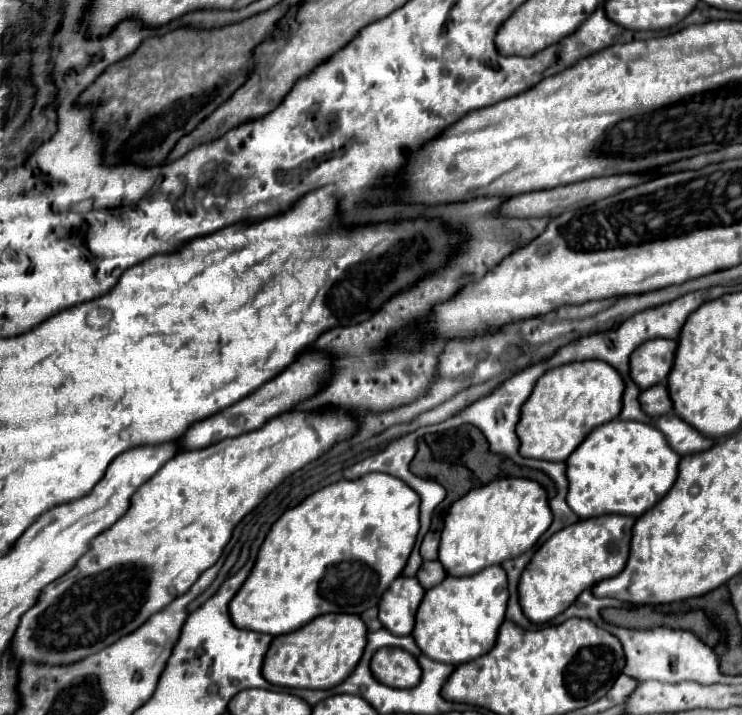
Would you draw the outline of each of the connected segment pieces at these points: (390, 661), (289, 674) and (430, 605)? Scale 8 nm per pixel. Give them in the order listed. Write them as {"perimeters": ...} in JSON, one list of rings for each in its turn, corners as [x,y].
{"perimeters":[[[[399,647],[379,649],[371,659],[371,673],[379,683],[397,689],[409,689],[417,685],[421,677],[421,669],[415,657]]],[[[327,613],[315,617],[295,633],[273,637],[263,661],[263,677],[271,685],[289,689],[333,689],[355,669],[367,645],[367,627],[359,615]]],[[[501,565],[483,569],[471,577],[447,575],[439,585],[425,591],[425,597],[417,609],[413,639],[423,655],[459,665],[485,655],[497,639],[497,629],[505,619],[507,609],[507,575]]]]}

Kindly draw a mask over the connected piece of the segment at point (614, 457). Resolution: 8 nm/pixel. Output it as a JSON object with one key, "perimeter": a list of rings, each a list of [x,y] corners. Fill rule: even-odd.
{"perimeter":[[[613,419],[593,429],[583,439],[583,445],[565,461],[569,479],[567,505],[581,519],[605,513],[641,517],[663,499],[675,483],[679,459],[681,457],[667,445],[663,433],[653,425]]]}

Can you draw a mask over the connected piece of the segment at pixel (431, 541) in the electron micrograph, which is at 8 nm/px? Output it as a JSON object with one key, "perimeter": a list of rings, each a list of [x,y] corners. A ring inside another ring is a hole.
{"perimeter":[[[429,531],[421,543],[421,557],[425,561],[435,561],[437,559],[437,549],[439,549],[439,533]]]}

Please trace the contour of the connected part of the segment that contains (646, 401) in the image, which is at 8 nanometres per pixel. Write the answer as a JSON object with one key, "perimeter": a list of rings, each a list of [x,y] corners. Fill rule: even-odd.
{"perimeter":[[[653,385],[651,389],[641,391],[639,395],[639,403],[643,413],[647,413],[649,417],[661,417],[663,413],[669,413],[673,409],[667,387],[665,385]]]}

